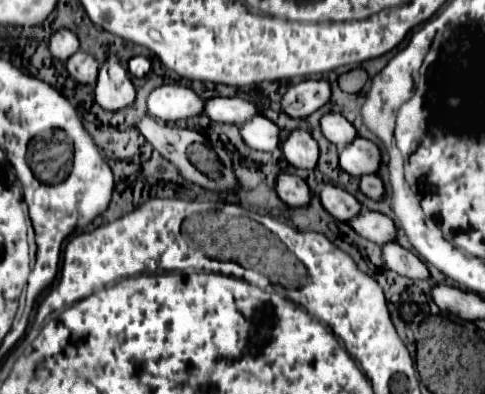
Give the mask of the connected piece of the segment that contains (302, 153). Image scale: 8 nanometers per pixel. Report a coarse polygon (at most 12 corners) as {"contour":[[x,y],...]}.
{"contour":[[293,130],[281,146],[295,168],[315,168],[319,146],[309,132]]}

